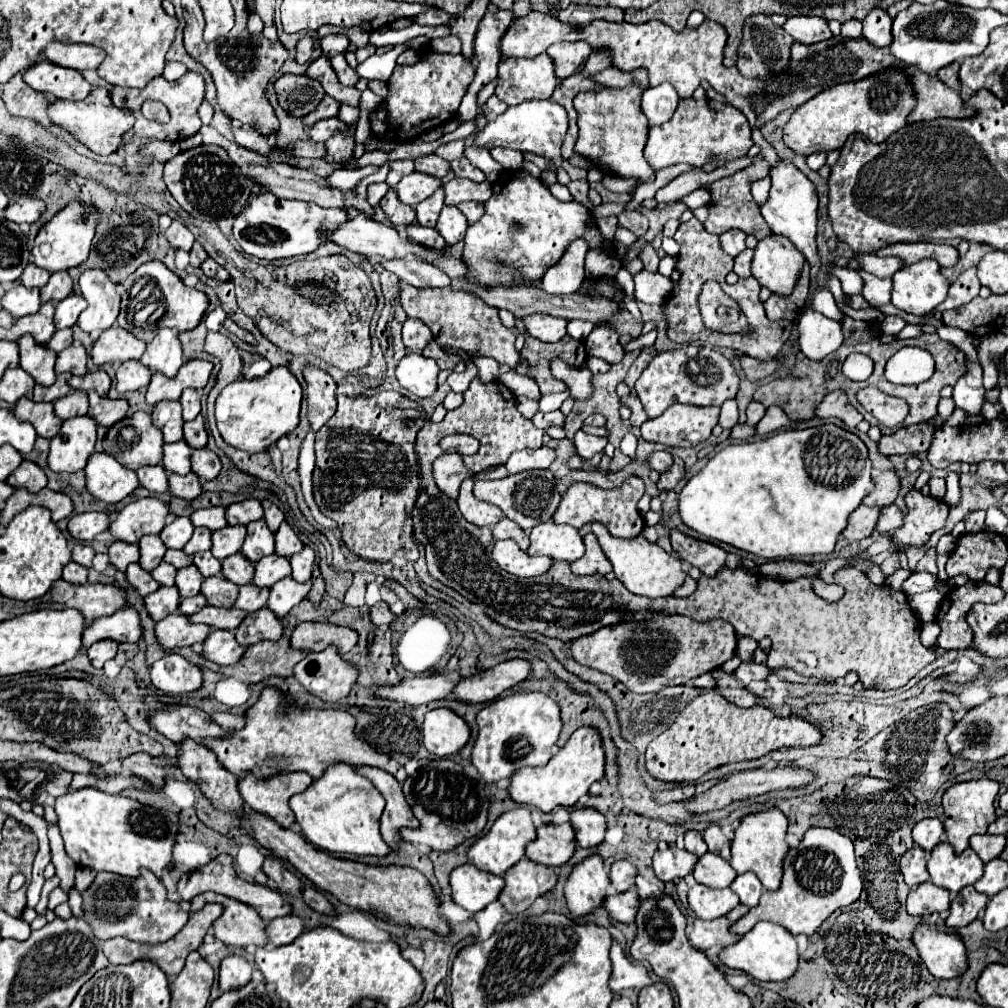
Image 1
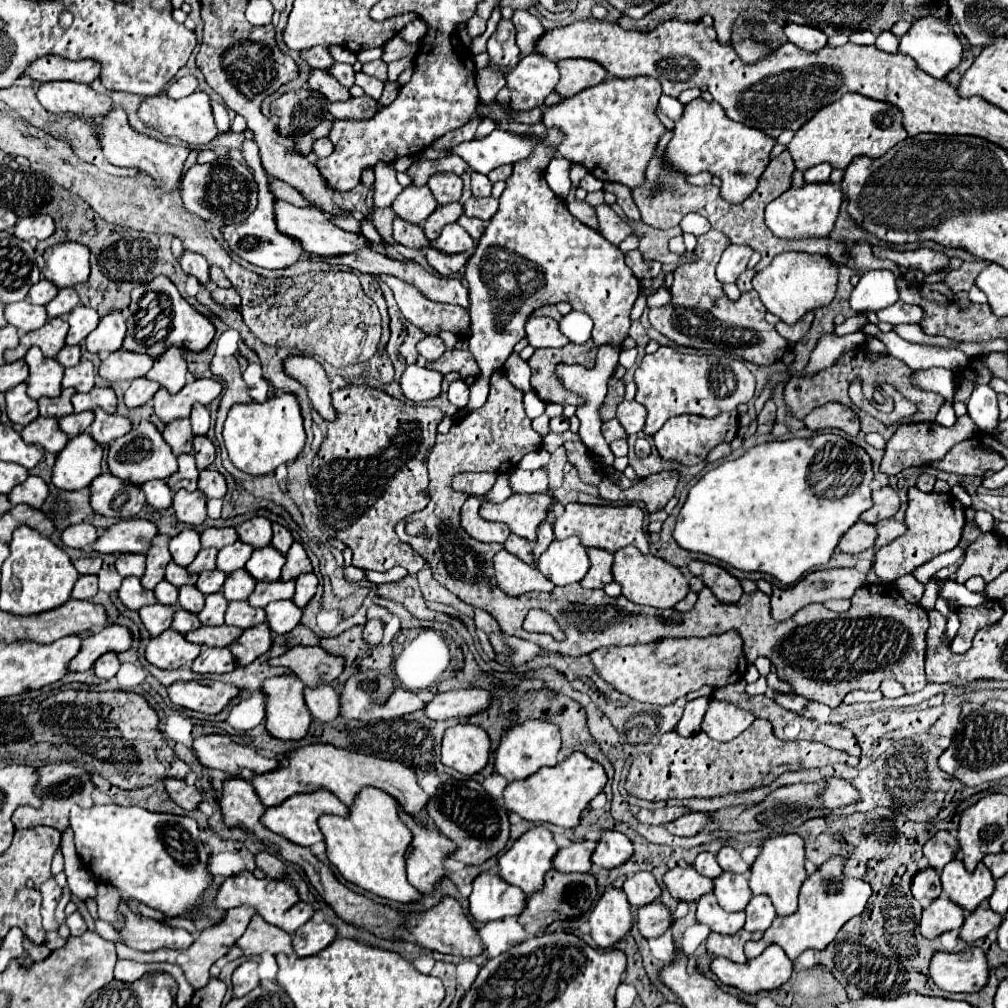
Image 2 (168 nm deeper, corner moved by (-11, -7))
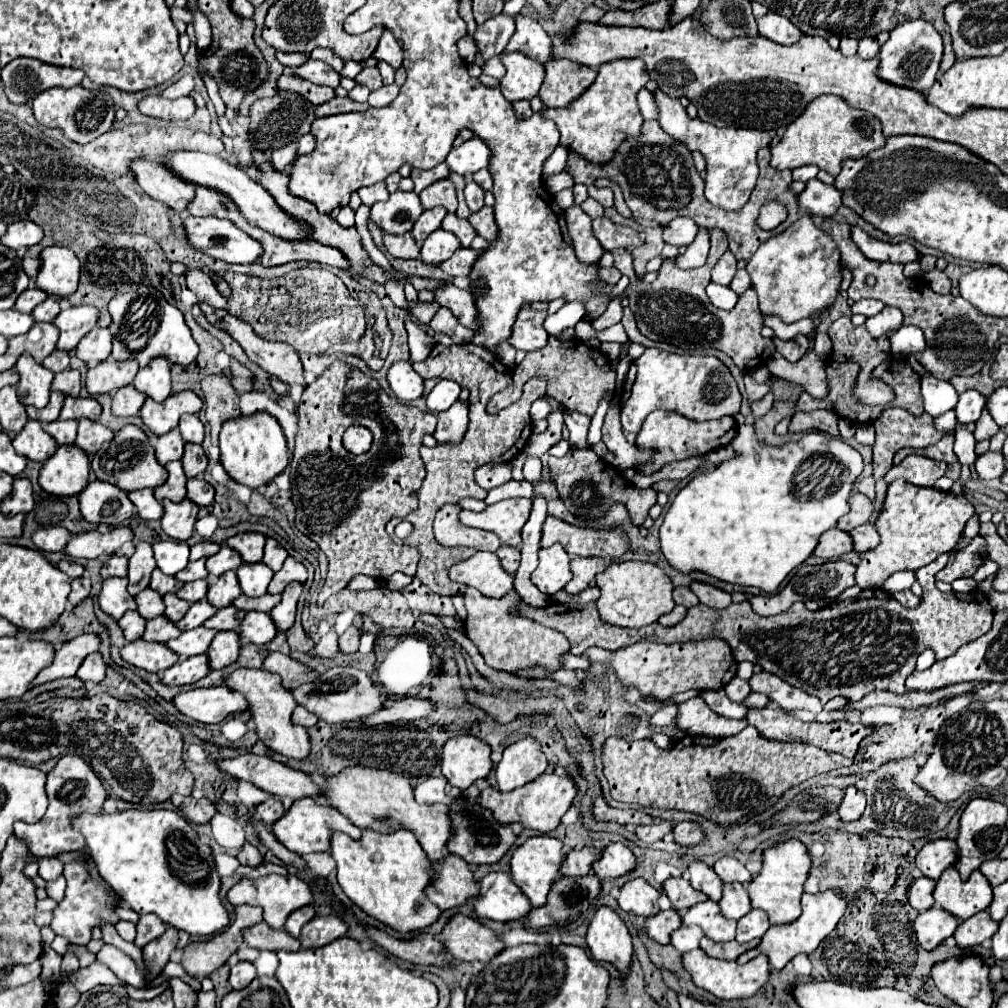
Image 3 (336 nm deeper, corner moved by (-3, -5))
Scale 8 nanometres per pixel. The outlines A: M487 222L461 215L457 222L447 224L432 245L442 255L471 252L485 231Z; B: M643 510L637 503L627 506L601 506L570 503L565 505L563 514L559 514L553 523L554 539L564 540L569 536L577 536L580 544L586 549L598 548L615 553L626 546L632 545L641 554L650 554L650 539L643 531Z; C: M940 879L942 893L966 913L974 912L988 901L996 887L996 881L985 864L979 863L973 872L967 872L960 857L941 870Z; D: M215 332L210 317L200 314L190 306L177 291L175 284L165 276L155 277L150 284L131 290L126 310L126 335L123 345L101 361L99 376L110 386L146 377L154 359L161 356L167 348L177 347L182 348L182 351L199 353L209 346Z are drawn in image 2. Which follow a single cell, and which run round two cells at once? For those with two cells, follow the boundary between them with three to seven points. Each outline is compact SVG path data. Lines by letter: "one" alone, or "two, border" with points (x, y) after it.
A: two, border (456, 223), (466, 231), (475, 243)
B: one
C: one
D: two, border (122, 347), (134, 352), (147, 353), (153, 359)

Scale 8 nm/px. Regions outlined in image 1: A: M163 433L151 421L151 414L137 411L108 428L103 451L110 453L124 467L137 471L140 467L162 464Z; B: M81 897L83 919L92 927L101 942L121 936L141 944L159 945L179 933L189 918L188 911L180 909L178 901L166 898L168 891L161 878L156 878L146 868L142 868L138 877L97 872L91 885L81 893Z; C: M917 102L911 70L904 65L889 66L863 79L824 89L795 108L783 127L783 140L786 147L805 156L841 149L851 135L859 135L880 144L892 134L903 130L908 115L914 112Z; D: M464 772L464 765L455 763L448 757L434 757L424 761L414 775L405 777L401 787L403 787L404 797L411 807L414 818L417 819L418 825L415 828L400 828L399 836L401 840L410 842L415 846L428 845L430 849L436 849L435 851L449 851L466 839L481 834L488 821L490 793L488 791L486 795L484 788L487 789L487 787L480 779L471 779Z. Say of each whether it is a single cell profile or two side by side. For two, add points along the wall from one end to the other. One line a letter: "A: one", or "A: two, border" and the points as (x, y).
A: one
B: one
C: one
D: one

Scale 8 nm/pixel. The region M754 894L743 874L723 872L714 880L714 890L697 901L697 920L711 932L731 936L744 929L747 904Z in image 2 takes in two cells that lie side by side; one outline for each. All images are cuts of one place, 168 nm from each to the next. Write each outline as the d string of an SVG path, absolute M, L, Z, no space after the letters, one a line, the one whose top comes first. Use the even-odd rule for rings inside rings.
M723 872L714 880L714 890L719 906L726 912L745 911L754 895L749 889L747 878L743 874Z
M706 894L697 901L697 920L706 924L711 932L720 935L731 936L744 929L746 915L741 912L726 912L721 906L715 894Z

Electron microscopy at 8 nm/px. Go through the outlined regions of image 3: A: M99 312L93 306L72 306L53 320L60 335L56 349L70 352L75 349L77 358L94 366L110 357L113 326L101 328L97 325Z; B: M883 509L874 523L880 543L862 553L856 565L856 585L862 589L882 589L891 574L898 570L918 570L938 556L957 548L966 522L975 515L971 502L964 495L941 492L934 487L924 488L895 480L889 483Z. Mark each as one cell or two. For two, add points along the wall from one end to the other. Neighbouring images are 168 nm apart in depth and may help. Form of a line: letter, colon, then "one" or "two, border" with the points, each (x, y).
A: two, border (96, 325), (76, 344), (75, 348)
B: one

